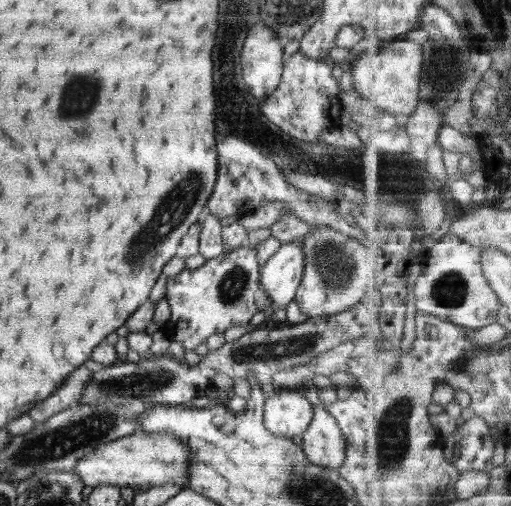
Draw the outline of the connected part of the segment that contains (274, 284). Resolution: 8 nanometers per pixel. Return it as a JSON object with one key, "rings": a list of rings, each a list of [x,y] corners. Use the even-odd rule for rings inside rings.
{"rings":[[[283,243],[280,249],[262,267],[259,284],[266,290],[273,310],[286,308],[294,300],[305,267],[301,243]]]}

